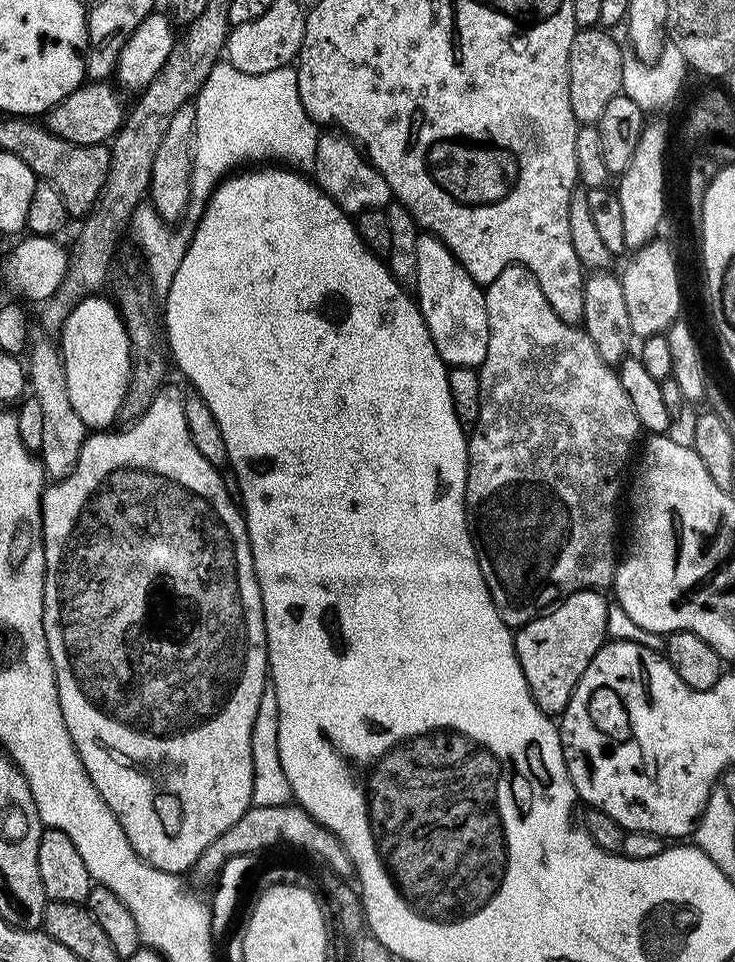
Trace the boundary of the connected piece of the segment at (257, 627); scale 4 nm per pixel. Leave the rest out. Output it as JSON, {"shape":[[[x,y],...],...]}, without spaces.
{"shape":[[[171,386],[161,389],[159,396],[154,398],[153,405],[150,406],[146,414],[140,420],[117,430],[100,430],[89,435],[82,446],[82,454],[74,466],[74,470],[64,480],[49,483],[44,489],[43,497],[40,501],[40,513],[44,523],[44,629],[46,630],[46,642],[50,650],[50,658],[54,666],[56,675],[56,685],[58,686],[58,702],[62,706],[62,718],[66,730],[70,730],[70,738],[82,758],[82,766],[86,766],[86,774],[90,774],[90,782],[98,786],[98,794],[110,806],[110,810],[118,818],[126,838],[134,846],[134,850],[147,864],[152,864],[163,872],[174,872],[184,874],[184,871],[191,869],[199,858],[196,848],[205,848],[217,840],[222,833],[252,804],[252,783],[254,782],[254,766],[252,765],[251,754],[251,730],[254,720],[258,715],[259,703],[262,699],[263,686],[270,680],[270,669],[268,667],[268,635],[264,629],[264,611],[262,610],[262,598],[260,597],[260,584],[256,581],[256,571],[252,561],[252,547],[248,541],[248,528],[244,524],[244,518],[237,501],[228,493],[228,488],[224,485],[221,473],[202,454],[198,454],[198,446],[190,438],[190,430],[186,426],[186,414],[184,413],[184,401],[182,392]]]}

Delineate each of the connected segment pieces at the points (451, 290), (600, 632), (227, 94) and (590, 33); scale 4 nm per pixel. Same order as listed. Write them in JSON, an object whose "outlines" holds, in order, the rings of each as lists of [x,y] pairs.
{"outlines":[[[[421,234],[418,238],[414,296],[430,330],[430,338],[434,338],[434,346],[444,363],[454,368],[479,369],[486,358],[486,346],[490,346],[484,288],[466,274],[456,255],[431,234]]],[[[600,590],[565,596],[551,610],[539,615],[515,633],[516,657],[540,712],[553,718],[563,716],[586,666],[606,643],[609,601]]],[[[221,62],[210,70],[194,103],[198,143],[192,167],[193,205],[206,205],[216,185],[241,166],[279,162],[293,170],[308,170],[315,165],[321,129],[302,106],[295,67],[248,74]]],[[[603,27],[582,28],[574,34],[574,42],[570,42],[570,58],[568,59],[568,85],[570,86],[570,110],[574,110],[574,118],[581,125],[596,124],[602,118],[602,110],[606,110],[610,98],[621,95],[623,58],[625,49],[620,49],[618,41],[612,37],[611,31]]]]}

